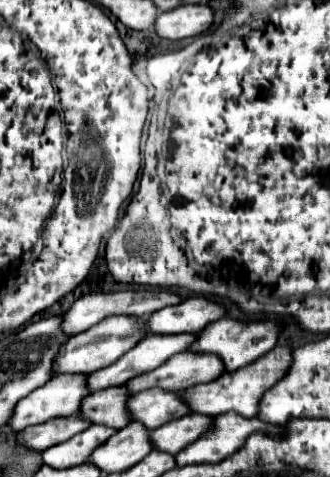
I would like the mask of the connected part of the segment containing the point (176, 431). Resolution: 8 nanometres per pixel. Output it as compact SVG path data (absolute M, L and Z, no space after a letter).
M183 416L179 420L163 424L157 430L151 430L151 442L157 450L177 454L179 450L183 450L183 446L187 446L187 442L195 442L195 438L199 438L199 434L207 430L207 426L211 426L211 416Z

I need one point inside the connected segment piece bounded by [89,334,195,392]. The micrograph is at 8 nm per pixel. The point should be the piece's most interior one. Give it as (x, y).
(155, 349)

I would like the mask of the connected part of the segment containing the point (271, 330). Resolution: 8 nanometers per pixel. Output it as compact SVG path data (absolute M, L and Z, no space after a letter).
M221 318L213 324L209 324L203 332L197 334L197 340L193 342L193 346L189 348L191 352L211 352L217 354L225 368L229 372L247 366L251 362L255 362L257 358L261 358L263 354L267 354L271 348L275 348L279 332L281 332L281 322L275 320L233 320L233 318Z

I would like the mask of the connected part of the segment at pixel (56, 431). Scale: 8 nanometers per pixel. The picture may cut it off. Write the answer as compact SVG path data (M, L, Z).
M79 416L55 418L55 420L47 420L43 424L35 424L35 426L21 430L17 434L17 440L31 450L47 450L47 448L71 438L73 434L83 432L87 426L91 426L91 422L83 422L83 418L79 418Z

